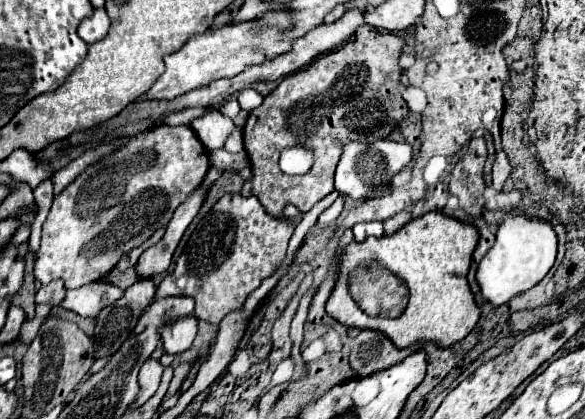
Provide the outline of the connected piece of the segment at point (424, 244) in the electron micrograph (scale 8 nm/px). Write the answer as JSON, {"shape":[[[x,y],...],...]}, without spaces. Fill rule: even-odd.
{"shape":[[[425,213],[419,219],[409,221],[393,235],[369,237],[363,243],[351,243],[341,257],[341,269],[337,273],[335,289],[327,301],[327,313],[345,327],[383,331],[399,349],[415,343],[431,341],[437,347],[451,347],[465,339],[479,321],[479,307],[473,301],[473,293],[467,283],[467,271],[471,265],[471,253],[477,245],[477,229],[465,225],[443,213]],[[363,261],[377,261],[383,269],[405,281],[409,289],[409,303],[401,317],[379,319],[369,317],[359,309],[349,293],[349,277]]]}

